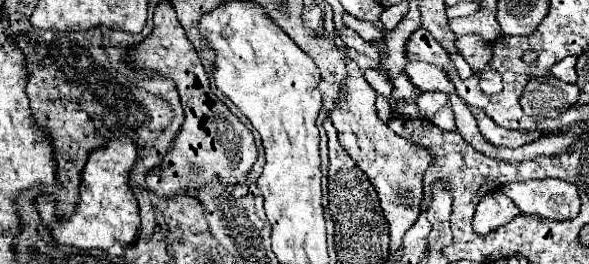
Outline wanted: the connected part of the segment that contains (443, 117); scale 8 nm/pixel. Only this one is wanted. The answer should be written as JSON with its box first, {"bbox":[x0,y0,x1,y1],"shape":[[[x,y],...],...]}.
{"bbox":[432,105,456,131],"shape":[[[446,105],[442,107],[434,117],[432,117],[432,123],[438,125],[440,129],[444,131],[456,131],[456,119],[454,119],[454,111]]]}

